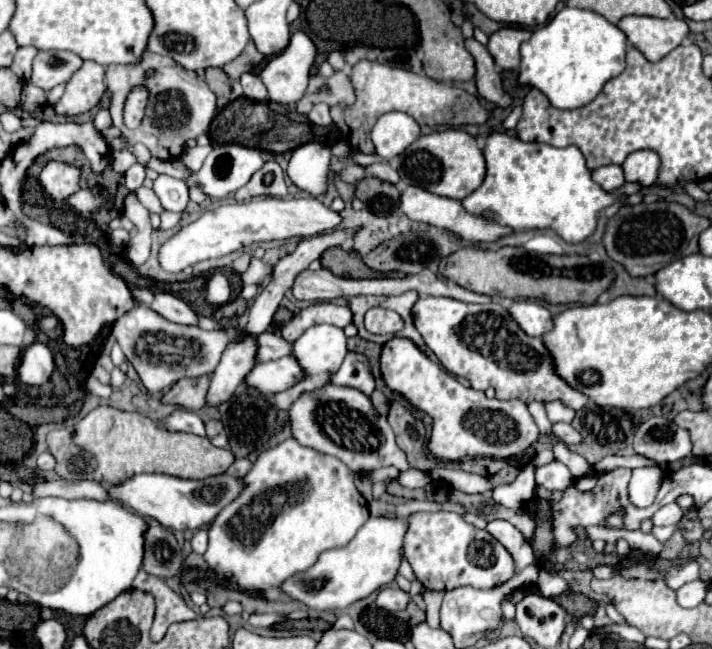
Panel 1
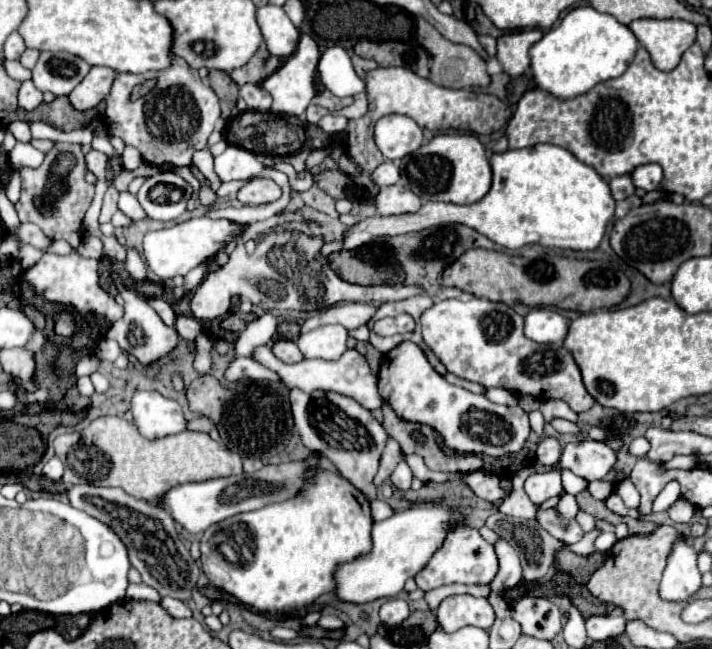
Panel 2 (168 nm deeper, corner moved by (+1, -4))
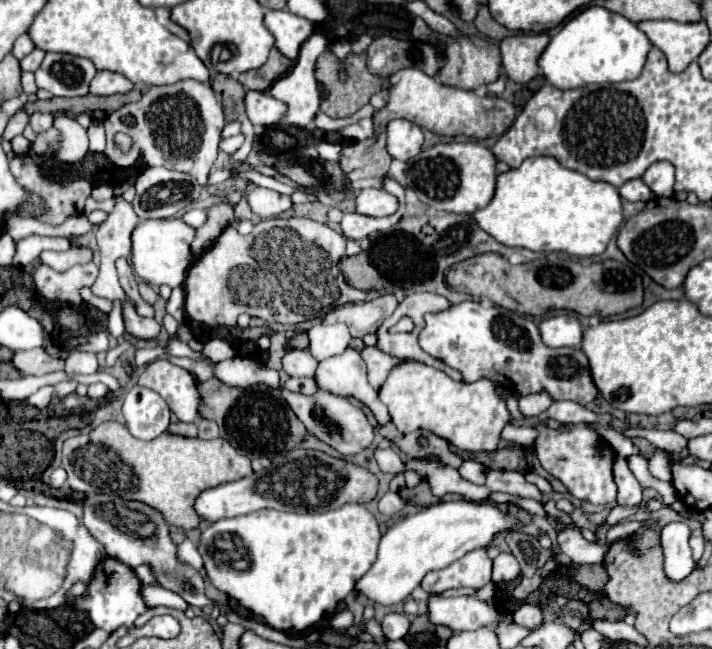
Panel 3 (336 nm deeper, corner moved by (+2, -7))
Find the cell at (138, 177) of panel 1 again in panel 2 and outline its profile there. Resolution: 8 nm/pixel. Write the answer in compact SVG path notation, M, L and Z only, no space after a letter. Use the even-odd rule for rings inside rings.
M93 137L93 149L105 153L109 157L109 161L115 159L115 149L113 149L113 145L105 137Z

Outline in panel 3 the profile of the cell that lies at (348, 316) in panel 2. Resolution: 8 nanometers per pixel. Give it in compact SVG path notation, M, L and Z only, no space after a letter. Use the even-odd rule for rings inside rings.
M386 292L368 302L334 308L324 322L344 322L354 338L362 338L366 334L374 334L382 326L382 322L396 310L396 304L396 298Z

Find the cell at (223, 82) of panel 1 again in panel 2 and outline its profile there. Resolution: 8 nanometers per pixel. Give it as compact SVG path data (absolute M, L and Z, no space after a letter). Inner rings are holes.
M209 71L207 81L211 89L215 89L215 95L221 101L221 113L223 117L231 117L235 111L235 101L237 101L237 83L223 71Z

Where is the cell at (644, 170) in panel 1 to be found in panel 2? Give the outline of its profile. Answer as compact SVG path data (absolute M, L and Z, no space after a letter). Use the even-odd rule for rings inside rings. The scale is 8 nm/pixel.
M655 163L639 165L639 167L631 173L633 185L635 185L635 187L641 187L641 189L645 189L645 191L655 191L657 185L661 183L661 177L663 177L663 171L661 171L661 167L655 165Z

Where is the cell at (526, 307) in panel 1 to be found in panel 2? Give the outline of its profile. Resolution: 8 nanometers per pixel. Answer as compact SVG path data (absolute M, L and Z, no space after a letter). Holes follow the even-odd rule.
M537 307L525 315L525 333L535 343L561 343L569 321L554 307Z

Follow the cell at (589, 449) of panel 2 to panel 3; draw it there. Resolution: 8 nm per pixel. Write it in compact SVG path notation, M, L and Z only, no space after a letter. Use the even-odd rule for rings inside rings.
M622 456L614 460L614 480L618 486L618 500L622 506L634 506L642 502L642 486L628 468L628 462Z

